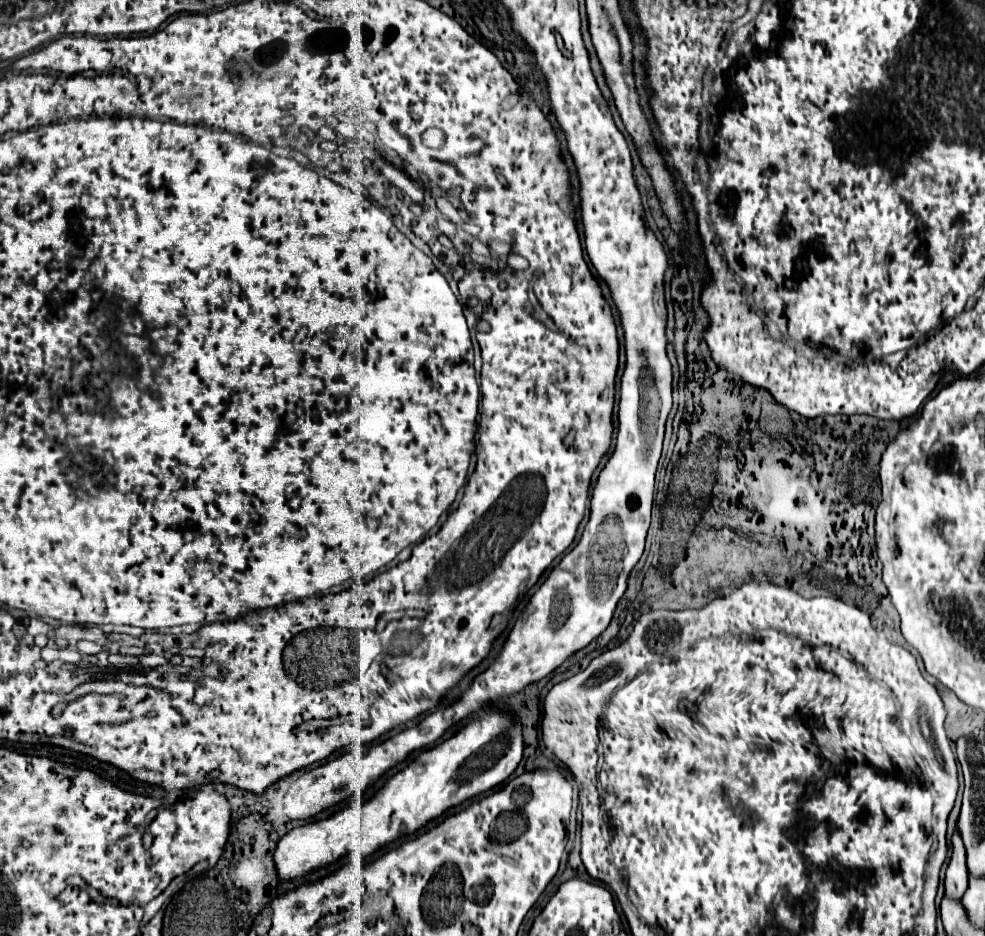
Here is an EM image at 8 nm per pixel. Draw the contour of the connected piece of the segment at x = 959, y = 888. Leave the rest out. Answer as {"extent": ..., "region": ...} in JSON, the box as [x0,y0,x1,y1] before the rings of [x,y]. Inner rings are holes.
{"extent":[944,832,968,900],"region":[[[958,832],[952,836],[952,858],[950,858],[950,864],[946,868],[944,888],[946,888],[944,894],[952,900],[960,900],[968,888],[968,870],[964,864],[964,846],[962,846]]]}

